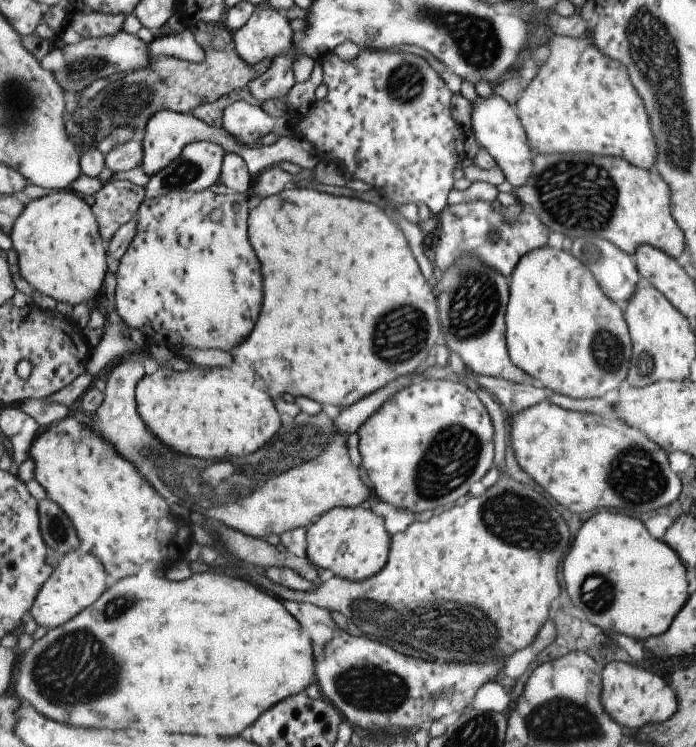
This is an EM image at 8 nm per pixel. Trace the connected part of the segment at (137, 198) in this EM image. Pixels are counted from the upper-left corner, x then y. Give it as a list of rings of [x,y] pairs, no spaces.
[[[123,179],[113,180],[93,197],[92,209],[100,223],[101,236],[110,241],[123,225],[137,218],[141,203],[146,199],[146,188]]]

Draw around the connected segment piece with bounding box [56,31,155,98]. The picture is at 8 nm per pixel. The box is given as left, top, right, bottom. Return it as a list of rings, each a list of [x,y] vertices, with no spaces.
[[[121,31],[113,37],[89,38],[82,37],[76,44],[60,45],[60,50],[65,62],[61,72],[56,72],[56,78],[69,98],[80,97],[87,85],[91,86],[97,78],[107,78],[117,72],[126,74],[136,69],[145,68],[153,64],[149,62],[149,46],[136,35]]]

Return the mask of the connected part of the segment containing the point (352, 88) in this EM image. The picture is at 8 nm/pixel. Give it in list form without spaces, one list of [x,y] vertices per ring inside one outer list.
[[[364,49],[350,62],[343,62],[334,53],[327,53],[322,59],[322,67],[324,68],[324,84],[328,88],[326,97],[316,101],[307,112],[302,113],[299,117],[291,118],[291,128],[294,134],[311,142],[319,162],[336,164],[338,169],[347,177],[368,183],[391,203],[397,206],[410,202],[416,204],[425,203],[432,210],[433,214],[441,213],[448,206],[447,198],[449,198],[449,194],[453,190],[453,184],[455,184],[453,172],[459,166],[459,162],[465,164],[467,159],[465,156],[465,140],[467,138],[465,138],[465,132],[461,130],[461,126],[451,116],[449,104],[451,104],[451,96],[453,94],[451,94],[452,90],[449,88],[448,83],[445,82],[443,76],[435,72],[433,66],[425,58],[413,53],[400,52],[397,49]]]

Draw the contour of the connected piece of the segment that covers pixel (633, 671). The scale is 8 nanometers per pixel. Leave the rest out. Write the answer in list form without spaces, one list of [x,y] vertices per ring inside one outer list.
[[[610,661],[601,669],[601,698],[605,698],[605,710],[613,714],[615,722],[621,722],[625,728],[637,728],[647,722],[667,720],[677,708],[673,690],[655,674],[645,668],[622,661]]]

